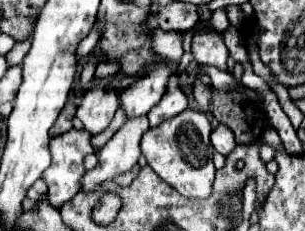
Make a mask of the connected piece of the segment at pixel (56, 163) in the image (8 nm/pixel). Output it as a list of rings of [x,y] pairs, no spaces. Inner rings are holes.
[[[71,129],[61,135],[53,135],[49,149],[51,149],[51,167],[45,171],[43,179],[49,187],[47,201],[53,203],[53,207],[61,207],[73,195],[79,191],[81,175],[85,173],[83,157],[89,153],[95,153],[95,149],[89,143],[91,135],[87,131]]]

